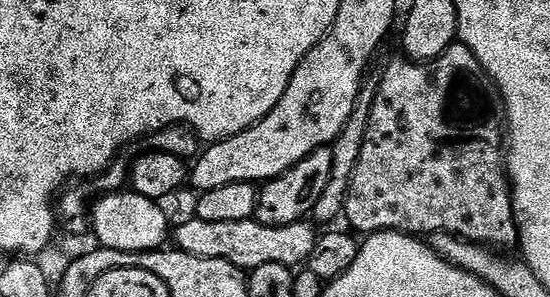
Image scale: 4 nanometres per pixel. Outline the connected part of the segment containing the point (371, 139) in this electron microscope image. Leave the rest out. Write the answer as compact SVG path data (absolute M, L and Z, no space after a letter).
M460 41L451 43L450 47L447 51L445 51L445 53L443 53L443 55L437 55L435 59L431 59L429 61L415 61L409 57L401 58L402 59L392 60L391 63L388 64L387 67L384 67L384 70L382 71L380 89L376 93L373 105L370 107L370 120L368 121L368 133L366 134L366 140L364 141L364 149L360 149L360 157L356 161L356 169L352 173L352 181L350 182L350 188L348 189L346 209L344 212L345 222L350 222L351 225L349 224L349 226L353 228L355 232L363 231L363 236L366 237L373 235L376 231L404 231L406 234L413 235L415 237L428 237L437 231L447 231L453 235L458 235L461 239L467 239L473 243L484 243L495 249L510 249L506 248L510 246L513 248L518 241L518 226L514 223L514 200L510 193L510 181L508 178L506 164L504 162L504 132L507 130L506 108L499 96L497 86L490 79L490 76L483 71L480 61L476 61L476 57Z

